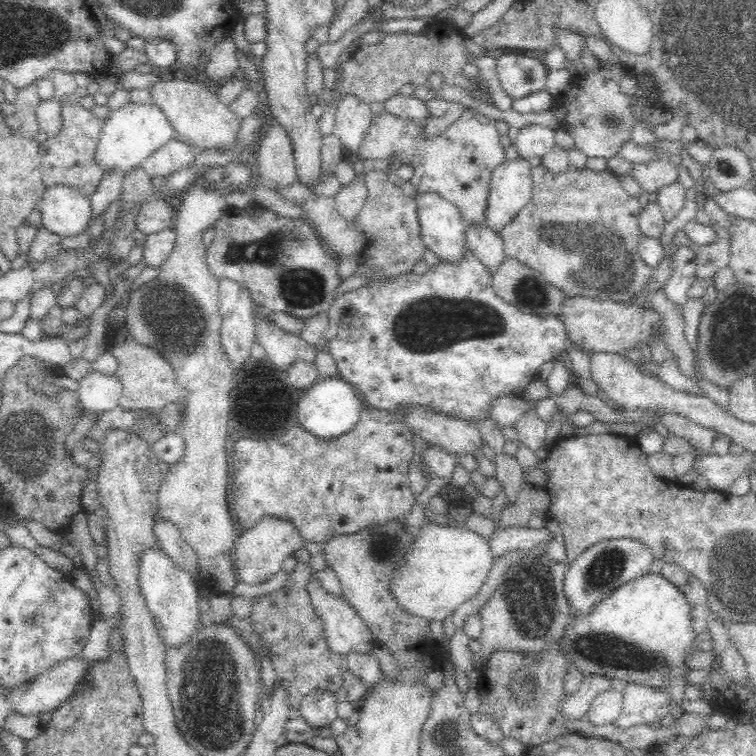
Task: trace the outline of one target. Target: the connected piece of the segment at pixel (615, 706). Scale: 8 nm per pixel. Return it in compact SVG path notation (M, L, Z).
M615 685L606 690L602 690L600 694L594 696L594 700L590 702L586 714L588 720L596 726L602 724L612 724L618 716L623 707L623 691L622 688Z

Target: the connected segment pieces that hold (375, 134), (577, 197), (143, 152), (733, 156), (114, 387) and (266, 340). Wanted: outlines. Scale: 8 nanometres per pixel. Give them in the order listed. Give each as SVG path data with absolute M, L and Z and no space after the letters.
M465 107L460 117L438 136L426 138L424 130L430 117L430 113L424 117L402 117L386 111L373 115L363 142L363 158L384 163L394 160L410 166L412 178L409 181L418 194L440 195L458 207L468 226L487 227L492 170L505 159L495 120Z
M541 164L532 167L531 177L532 188L528 202L499 232L505 255L542 274L548 284L564 290L566 297L610 300L623 304L641 302L644 307L650 306L652 309L660 310L660 313L667 314L667 349L676 357L678 367L684 374L689 374L698 382L698 386L704 390L705 397L713 399L718 406L727 410L728 391L720 389L712 382L696 378L693 367L695 366L694 352L684 335L686 323L682 319L681 312L678 312L677 306L668 299L663 286L657 284L656 270L649 268L639 255L637 248L641 239L639 229L641 208L636 198L630 198L630 194L626 194L620 178L614 176L612 170L596 172L587 167L577 169L573 166L570 166L566 172L552 174Z
M130 101L122 108L111 111L105 119L99 140L94 146L92 162L96 163L96 168L99 168L103 175L118 173L124 177L136 167L142 166L150 155L174 138L174 129L159 107L148 108Z
M738 146L718 147L706 162L706 180L718 190L728 192L749 186L752 164L749 156Z
M90 371L78 380L76 393L81 408L103 414L119 406L122 383L114 376Z
M262 324L258 331L257 343L264 347L274 368L287 371L294 363L315 363L318 350L301 340L296 333Z

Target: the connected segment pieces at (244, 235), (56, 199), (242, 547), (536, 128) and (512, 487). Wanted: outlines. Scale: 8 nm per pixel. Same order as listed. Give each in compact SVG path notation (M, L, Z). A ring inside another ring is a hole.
M252 200L243 208L227 206L225 209L228 212L214 223L213 241L205 250L209 273L217 279L228 277L248 286L256 305L266 305L275 312L286 312L297 320L306 321L331 307L333 294L343 280L337 275L337 260L327 254L310 223L302 218L276 215Z
M46 184L34 208L40 212L42 228L59 236L84 232L91 210L89 197L68 184Z
M264 519L250 531L239 533L232 550L233 566L236 571L236 580L245 585L259 585L266 582L271 576L282 569L282 564L288 556L300 549L300 537L288 523L280 519Z
M526 125L520 129L513 141L519 156L528 159L541 157L550 152L555 145L554 129L546 125Z
M497 454L494 459L497 466L497 476L501 483L504 496L506 497L506 506L513 507L519 492L523 489L525 481L525 469L520 467L516 457L510 455Z

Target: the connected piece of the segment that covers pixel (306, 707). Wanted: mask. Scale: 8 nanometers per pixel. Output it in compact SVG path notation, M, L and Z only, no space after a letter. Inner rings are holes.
M312 691L300 701L300 718L304 718L310 727L322 728L332 724L337 717L338 702L328 691Z

